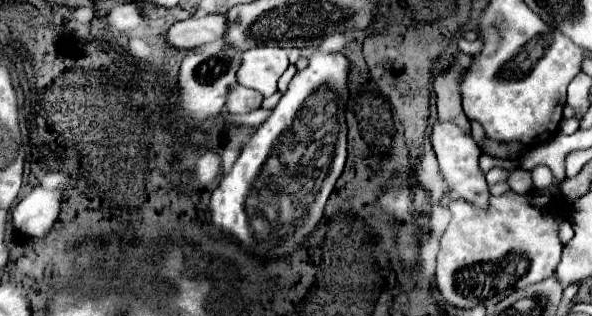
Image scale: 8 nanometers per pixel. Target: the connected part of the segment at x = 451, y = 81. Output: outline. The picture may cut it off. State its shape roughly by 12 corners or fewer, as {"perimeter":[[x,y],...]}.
{"perimeter":[[457,55],[449,71],[433,81],[441,121],[453,121],[471,133],[463,113],[459,81],[473,63]]}

